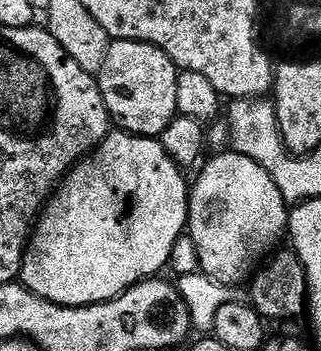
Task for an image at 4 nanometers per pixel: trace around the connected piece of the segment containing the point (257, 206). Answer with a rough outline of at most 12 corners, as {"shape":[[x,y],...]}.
{"shape":[[232,149],[190,188],[200,270],[237,287],[274,252],[290,208]]}

